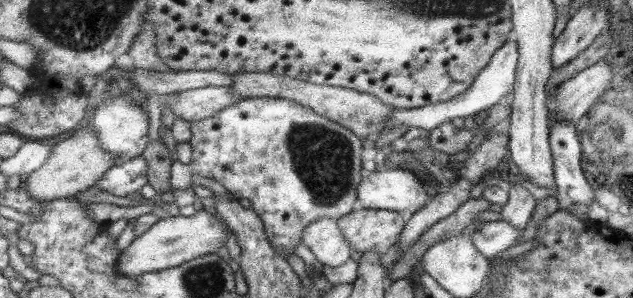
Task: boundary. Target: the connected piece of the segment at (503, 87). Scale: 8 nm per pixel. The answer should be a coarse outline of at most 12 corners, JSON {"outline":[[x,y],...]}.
{"outline":[[510,37],[465,91],[441,103],[391,108],[385,126],[429,131],[489,110],[512,93]]}

